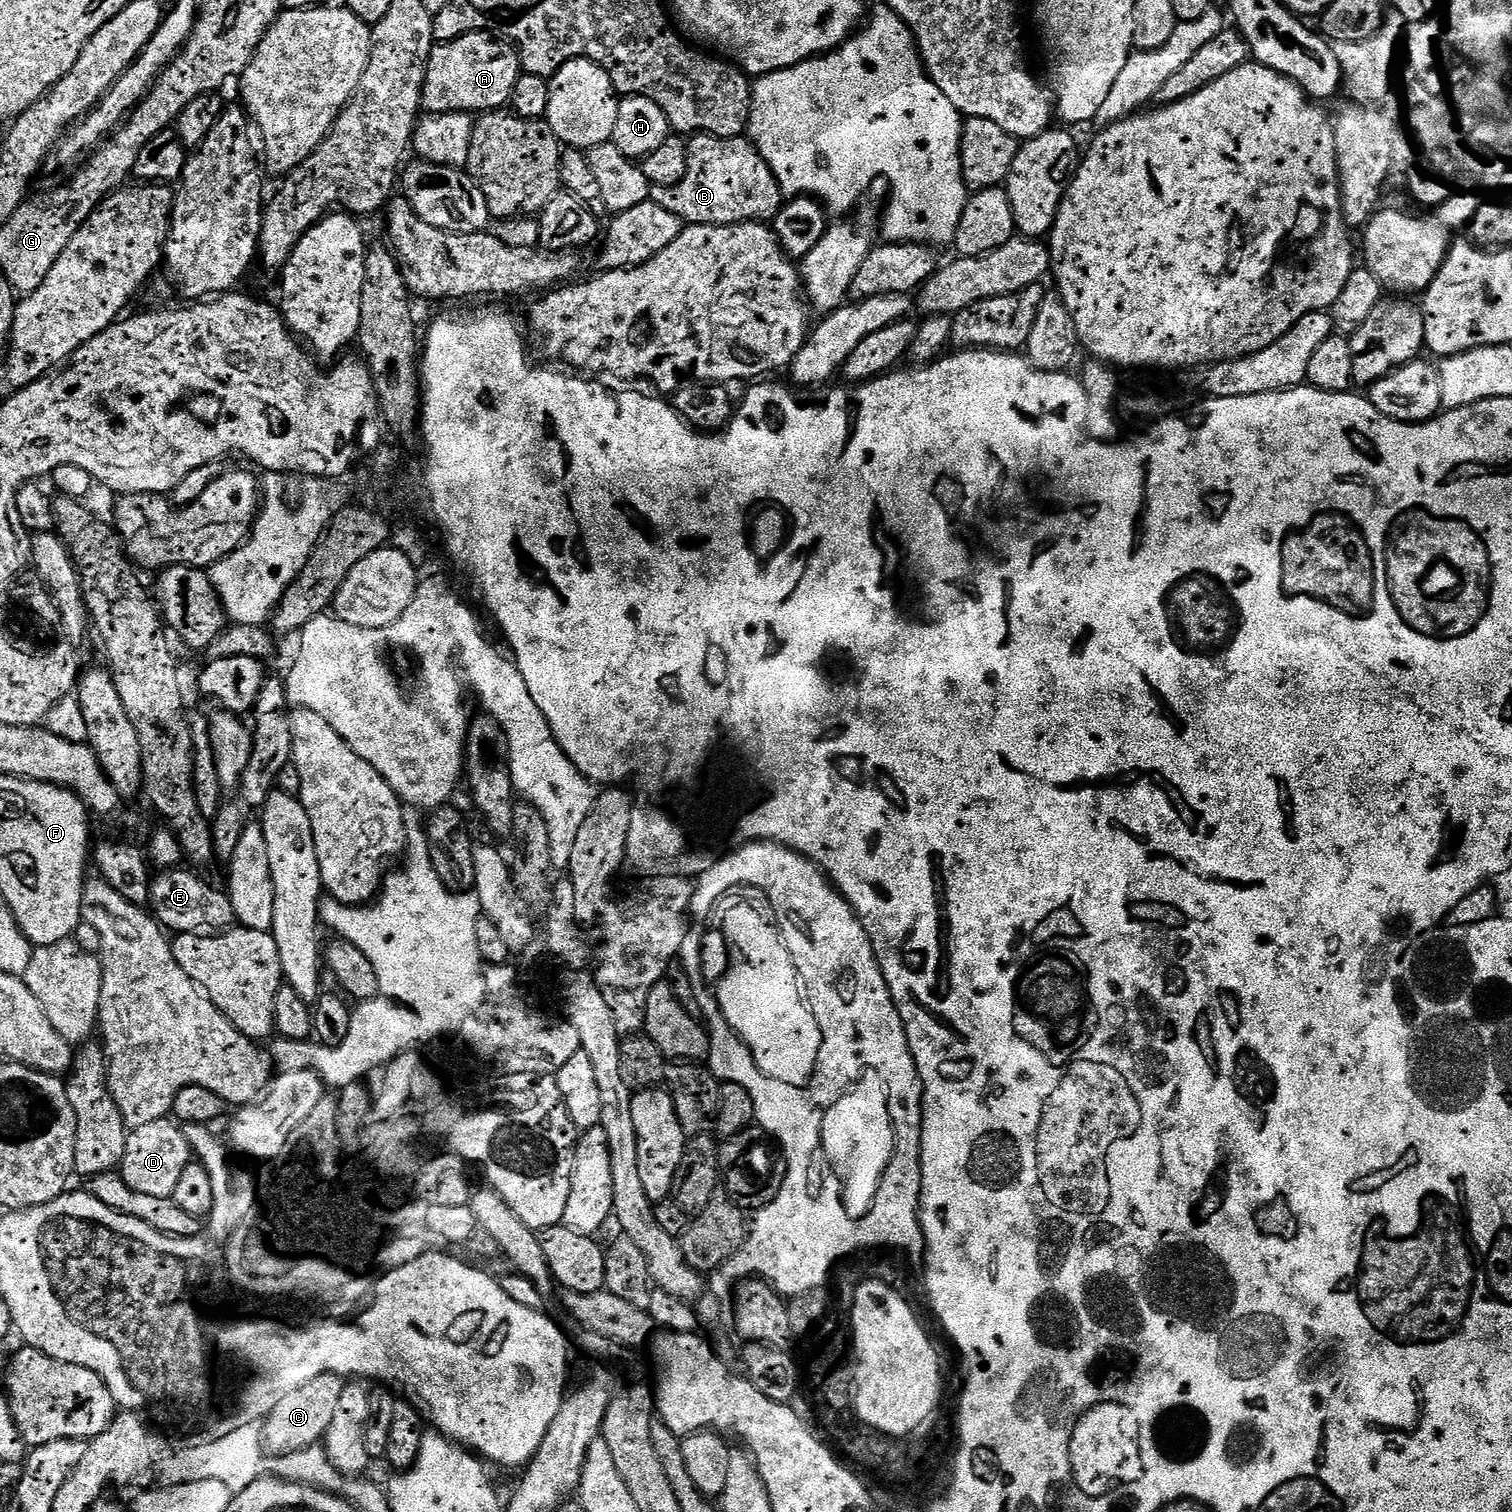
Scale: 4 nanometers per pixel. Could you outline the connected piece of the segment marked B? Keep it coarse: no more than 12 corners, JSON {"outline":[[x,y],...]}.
{"outline":[[696,134],[650,200],[689,224],[775,221],[786,203],[752,141]]}

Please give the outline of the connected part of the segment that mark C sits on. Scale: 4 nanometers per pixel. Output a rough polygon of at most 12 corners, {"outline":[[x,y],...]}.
{"outline":[[312,1374],[263,1421],[272,1454],[319,1445],[345,1385]]}

